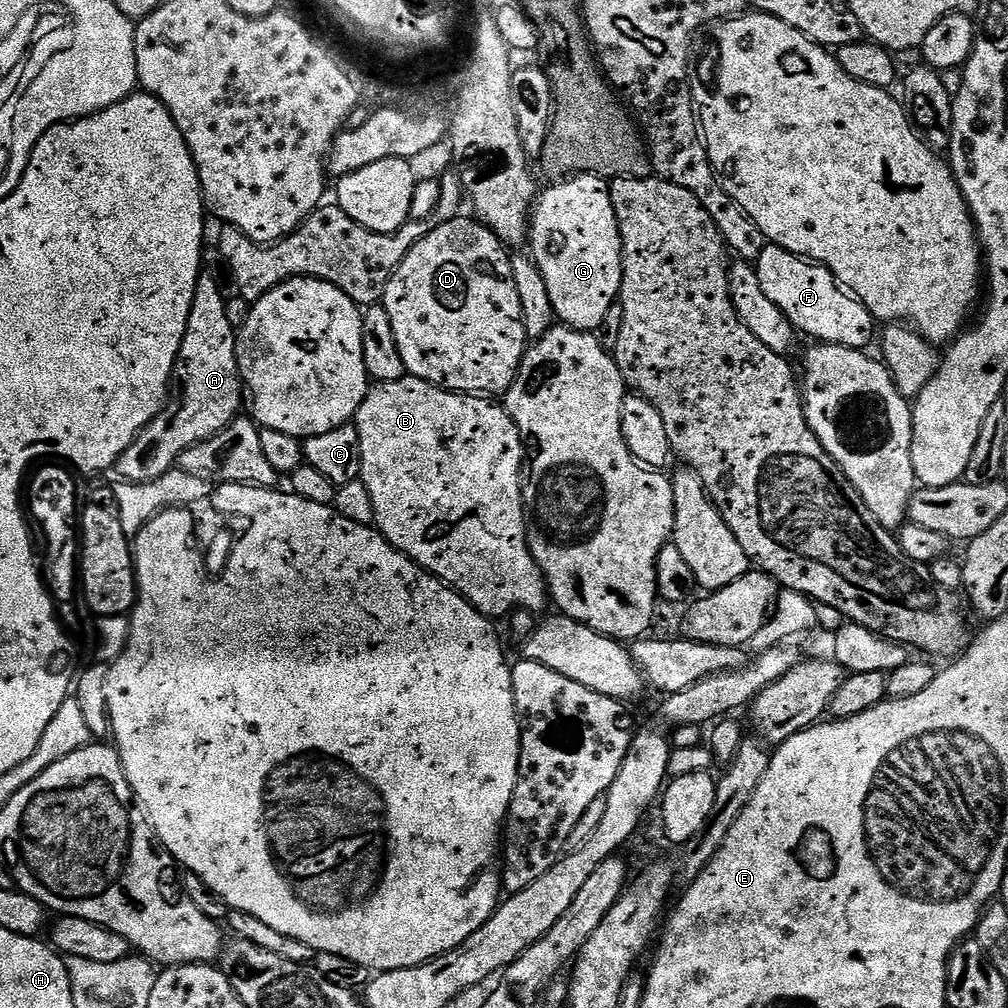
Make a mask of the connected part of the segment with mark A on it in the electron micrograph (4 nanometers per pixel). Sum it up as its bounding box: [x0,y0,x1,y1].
[116,274,246,482]

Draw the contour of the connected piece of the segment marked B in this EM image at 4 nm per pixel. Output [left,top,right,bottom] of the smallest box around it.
[354,375,550,618]

